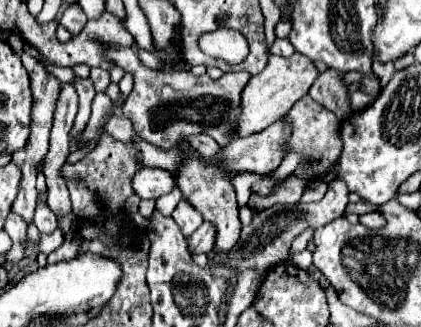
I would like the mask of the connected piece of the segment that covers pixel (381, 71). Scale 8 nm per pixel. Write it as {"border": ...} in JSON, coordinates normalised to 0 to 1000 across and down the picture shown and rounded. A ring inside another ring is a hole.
{"border":[[[888,190],[888,220],[903,232],[907,263],[917,263],[926,232],[936,226],[936,196],[931,190]]]}

